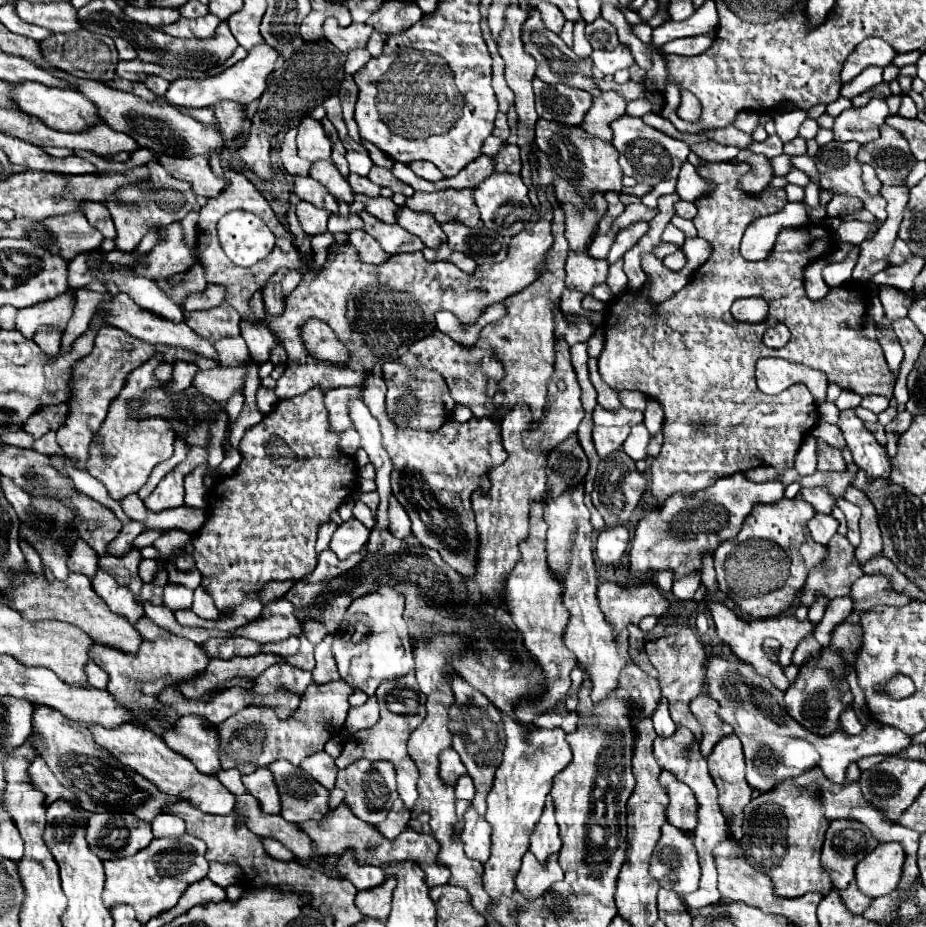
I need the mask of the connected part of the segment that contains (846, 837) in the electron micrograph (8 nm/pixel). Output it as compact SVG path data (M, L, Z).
M832 821L822 847L822 867L830 873L832 887L844 889L854 879L856 863L876 849L878 841L856 821Z

